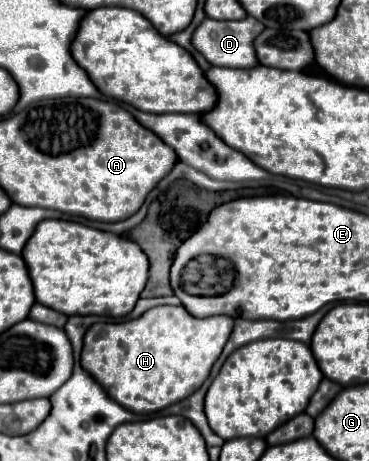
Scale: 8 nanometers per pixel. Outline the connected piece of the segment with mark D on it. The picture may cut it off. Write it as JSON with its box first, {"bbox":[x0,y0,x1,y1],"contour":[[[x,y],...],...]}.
{"bbox":[193,16,265,68],"contour":[[[247,16],[243,20],[235,20],[235,22],[221,22],[221,20],[213,20],[213,18],[205,18],[201,22],[201,26],[195,30],[193,34],[193,46],[213,64],[213,66],[227,66],[227,68],[251,68],[257,66],[257,54],[253,48],[255,38],[261,34],[261,30],[265,30],[265,26],[261,22],[257,22],[257,18]]]}

